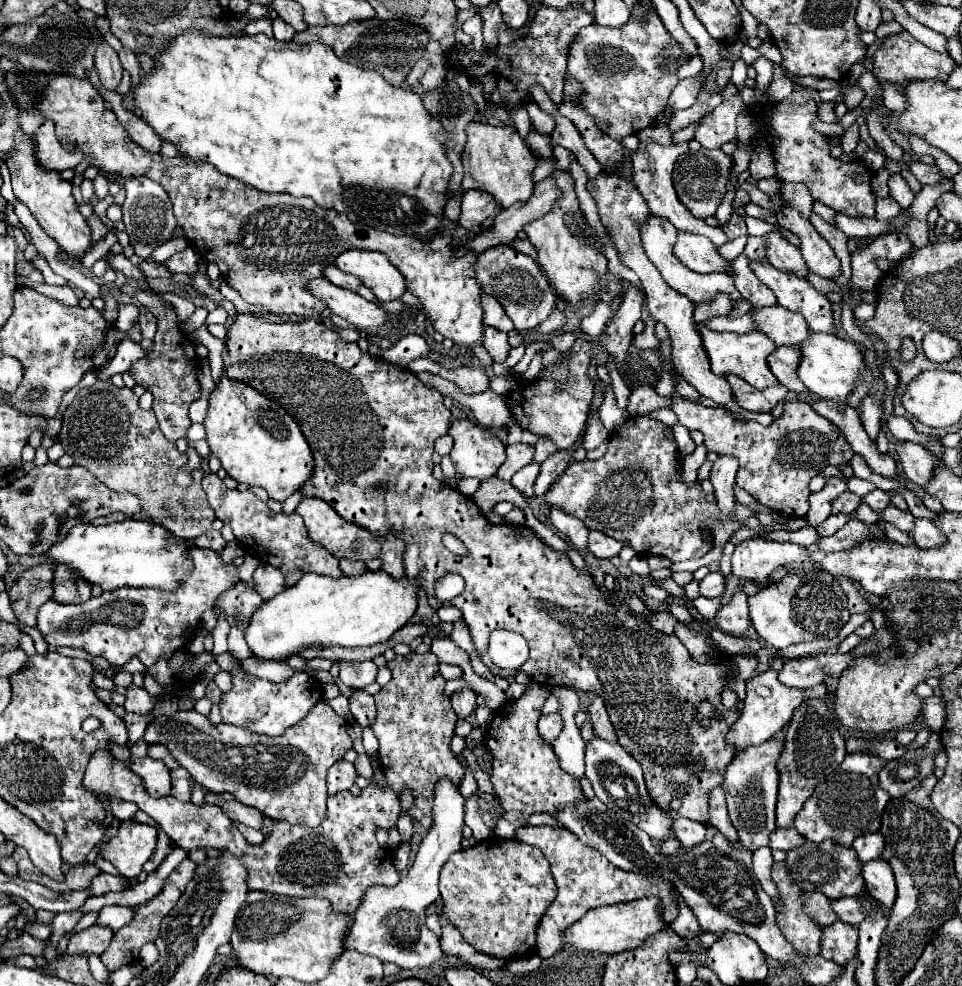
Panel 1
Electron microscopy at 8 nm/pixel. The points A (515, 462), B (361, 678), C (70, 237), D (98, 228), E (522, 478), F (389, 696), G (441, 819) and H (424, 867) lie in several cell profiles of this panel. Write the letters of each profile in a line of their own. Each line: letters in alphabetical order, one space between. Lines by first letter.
A
B
C
D
E
F
G H

